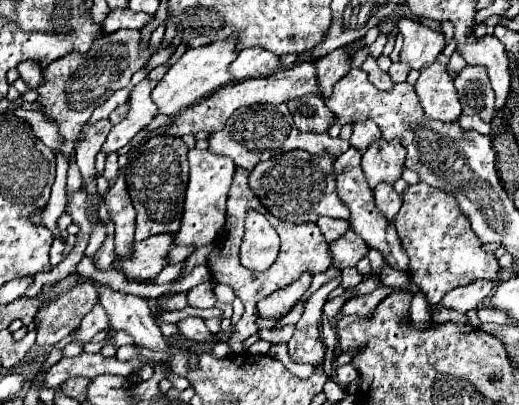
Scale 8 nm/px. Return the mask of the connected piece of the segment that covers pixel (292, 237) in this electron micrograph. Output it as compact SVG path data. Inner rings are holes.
M237 168L235 172L235 178L233 178L233 184L231 184L231 190L229 190L229 202L227 202L226 222L223 226L223 230L217 234L215 238L215 244L213 244L213 250L209 254L209 268L211 268L211 276L215 282L223 282L223 284L229 284L237 298L241 298L243 306L245 306L245 314L243 318L235 324L235 334L231 336L229 340L229 346L231 346L231 352L233 354L241 354L245 352L243 348L243 340L249 338L251 334L255 334L259 328L255 326L255 318L259 316L257 314L257 302L267 298L273 290L279 290L281 286L287 286L291 282L295 282L303 272L311 272L311 274L319 274L319 272L325 272L329 266L331 266L331 258L329 258L329 246L323 238L323 234L317 230L315 224L293 224L293 222L287 222L287 220L281 220L281 218L273 218L273 214L269 214L269 210L259 202L259 198L253 194L253 190L249 188L249 172L247 170L241 170ZM247 208L257 208L261 214L267 216L267 220L273 224L273 228L277 230L279 238L281 238L281 250L279 250L279 256L277 260L271 264L269 270L265 272L251 272L247 268L241 266L239 251L244 233L244 217L245 210Z

